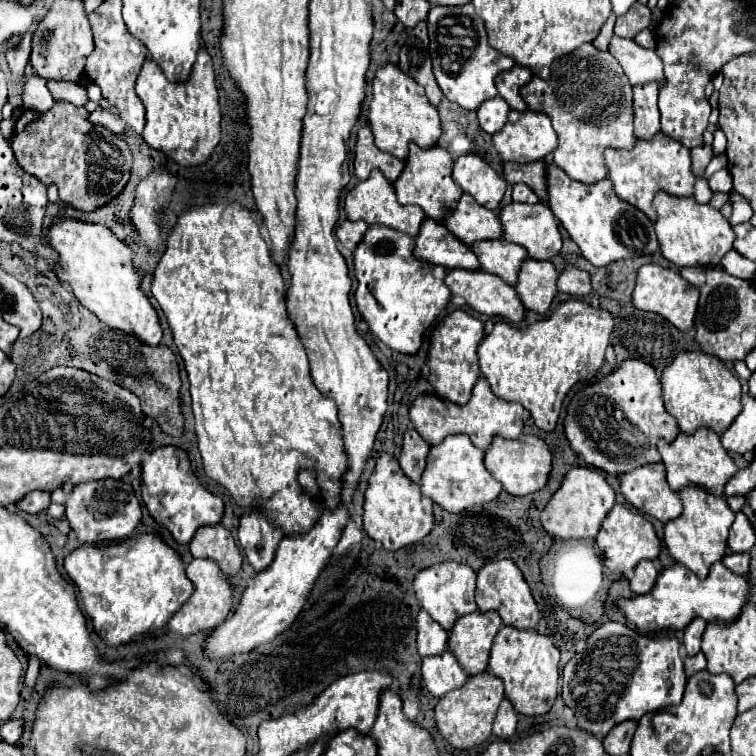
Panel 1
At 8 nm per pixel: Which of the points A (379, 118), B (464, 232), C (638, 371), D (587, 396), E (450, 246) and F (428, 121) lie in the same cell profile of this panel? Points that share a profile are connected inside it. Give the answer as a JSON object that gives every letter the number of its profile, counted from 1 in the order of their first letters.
{"A":1,"B":2,"C":3,"D":3,"E":4,"F":1}

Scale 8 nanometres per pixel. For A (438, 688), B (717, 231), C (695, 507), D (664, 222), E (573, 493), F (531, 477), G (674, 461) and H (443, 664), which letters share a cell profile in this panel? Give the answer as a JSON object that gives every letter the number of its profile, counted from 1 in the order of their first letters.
{"A":1,"B":2,"C":3,"D":2,"E":4,"F":5,"G":6,"H":1}

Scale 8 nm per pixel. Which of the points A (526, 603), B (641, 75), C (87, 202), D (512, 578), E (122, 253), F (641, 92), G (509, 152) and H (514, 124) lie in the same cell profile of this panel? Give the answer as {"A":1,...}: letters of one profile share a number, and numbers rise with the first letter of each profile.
{"A":1,"B":2,"C":3,"D":1,"E":4,"F":5,"G":6,"H":6}

